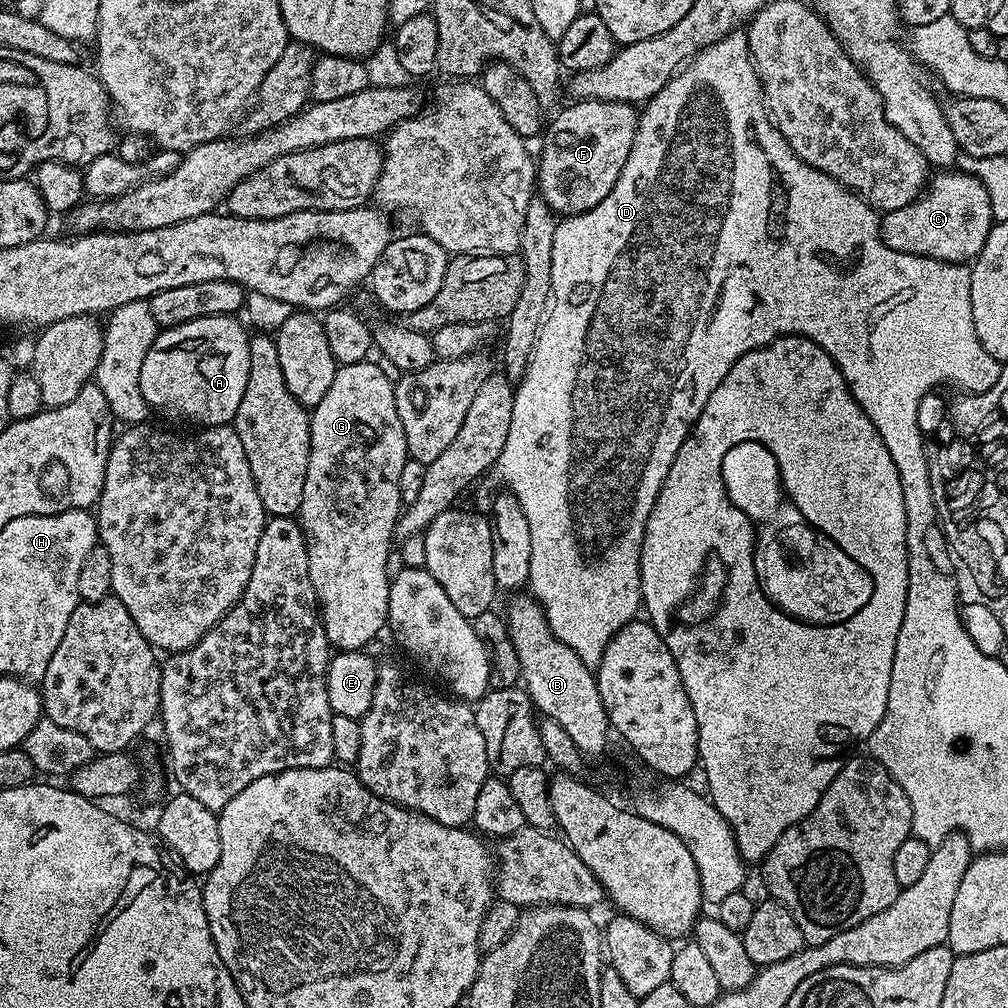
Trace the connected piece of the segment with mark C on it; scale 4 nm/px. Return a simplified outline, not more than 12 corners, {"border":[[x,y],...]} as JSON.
{"border":[[940,170],[883,213],[890,250],[968,264],[993,223],[986,186]]}

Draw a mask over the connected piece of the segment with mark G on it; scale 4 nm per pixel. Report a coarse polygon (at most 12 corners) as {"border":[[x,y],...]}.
{"border":[[396,389],[311,409],[298,523],[333,649],[388,623],[410,459]]}

